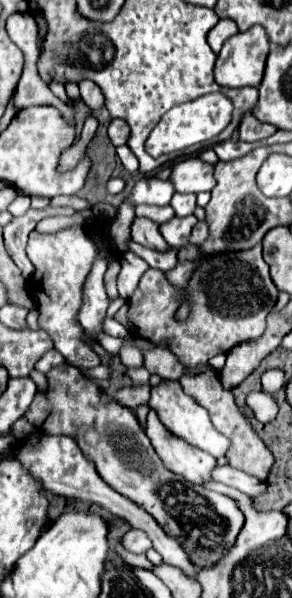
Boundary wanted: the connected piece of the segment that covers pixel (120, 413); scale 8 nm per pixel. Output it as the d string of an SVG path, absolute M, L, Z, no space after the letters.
M64 362L46 376L48 383L54 384L50 384L46 394L36 393L24 414L30 424L46 430L48 434L66 434L76 438L84 454L94 462L102 480L148 510L164 532L180 542L192 564L200 570L212 568L212 564L228 554L244 526L244 516L232 498L206 490L204 486L188 484L184 478L170 472L152 448L134 412L114 400L104 402L98 386L84 378L76 366Z

